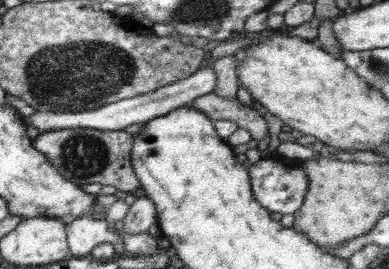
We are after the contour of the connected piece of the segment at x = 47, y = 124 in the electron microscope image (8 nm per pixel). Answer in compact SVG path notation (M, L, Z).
M205 66L195 71L192 75L185 77L184 80L177 80L177 83L165 85L157 91L149 92L145 95L131 97L129 99L117 100L105 107L84 112L40 112L36 111L26 120L31 130L50 132L51 130L65 130L73 128L89 128L96 130L125 131L128 126L133 124L147 123L158 117L162 117L177 108L190 105L197 98L213 93L216 85L217 74L212 67Z

